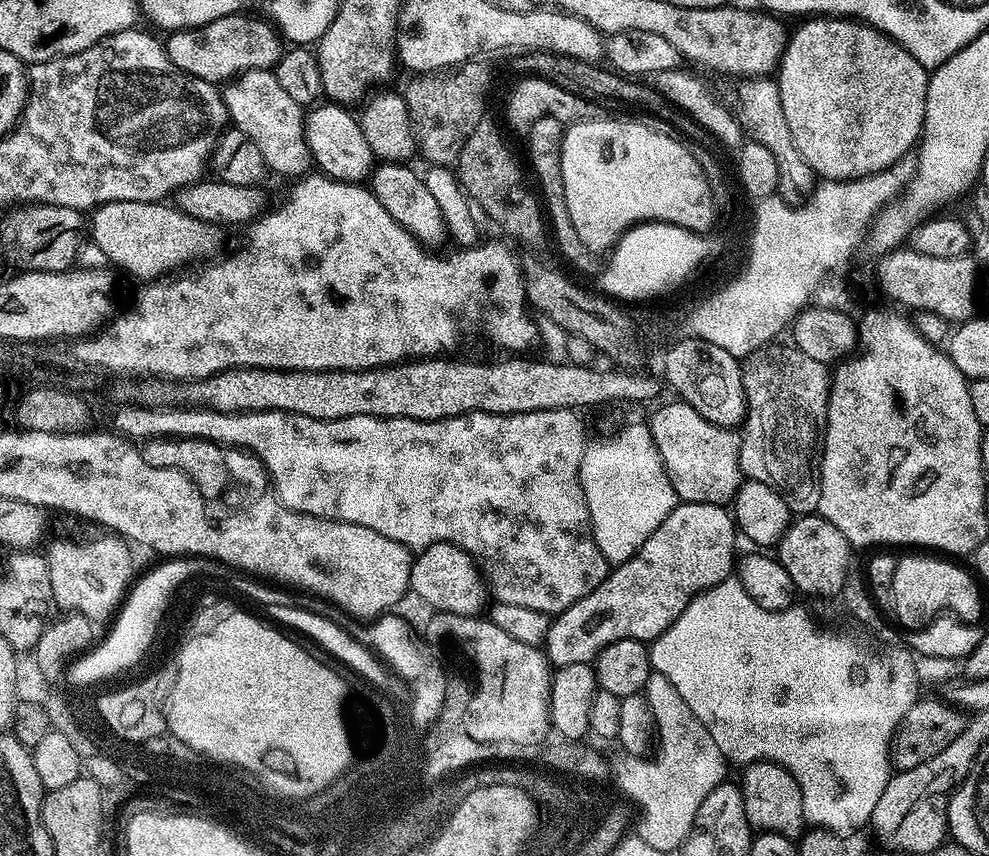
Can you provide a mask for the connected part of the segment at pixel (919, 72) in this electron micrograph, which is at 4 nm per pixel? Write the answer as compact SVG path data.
M817 15L808 18L805 24L800 24L789 35L788 45L780 58L780 67L774 79L780 91L782 114L786 114L786 122L790 125L790 134L794 134L794 146L806 158L817 177L824 180L857 180L870 174L887 172L907 154L917 147L924 130L924 115L926 114L926 90L928 89L929 69L924 68L898 41L890 39L885 32L880 32L867 22L855 18L837 18L835 16Z

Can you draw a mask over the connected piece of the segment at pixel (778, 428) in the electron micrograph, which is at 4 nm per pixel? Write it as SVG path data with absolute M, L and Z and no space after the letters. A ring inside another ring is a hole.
M780 343L751 352L742 364L748 409L740 432L740 470L749 480L766 482L786 502L789 513L812 514L820 497L820 453L828 413L830 368L814 362L795 346Z

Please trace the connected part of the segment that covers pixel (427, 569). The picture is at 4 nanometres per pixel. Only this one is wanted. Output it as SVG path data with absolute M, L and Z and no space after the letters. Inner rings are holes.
M432 544L413 559L410 588L429 604L429 609L438 612L475 616L485 607L486 585L476 561L453 544Z

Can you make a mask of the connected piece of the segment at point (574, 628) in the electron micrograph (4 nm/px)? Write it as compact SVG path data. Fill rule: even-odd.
M694 502L677 503L676 508L642 542L642 546L625 564L615 565L608 576L586 598L574 602L565 612L557 612L548 625L548 633L542 645L542 651L548 658L549 665L561 668L574 666L574 662L592 664L596 656L605 648L619 640L657 640L669 626L688 611L688 604L699 592L718 586L723 580L733 575L734 565L738 560L736 552L738 529L729 509L723 504L703 504Z

